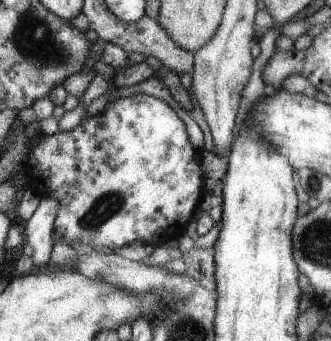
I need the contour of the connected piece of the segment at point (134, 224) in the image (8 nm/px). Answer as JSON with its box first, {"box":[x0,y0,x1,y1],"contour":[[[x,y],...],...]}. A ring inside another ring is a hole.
{"box":[26,93,206,249],"contour":[[[137,93],[127,98],[119,97],[110,106],[106,107],[101,113],[85,118],[79,125],[70,132],[61,131],[55,135],[39,136],[39,141],[31,146],[26,160],[27,178],[30,185],[40,192],[42,196],[54,195],[59,202],[59,209],[54,219],[55,238],[62,238],[64,244],[72,246],[74,242],[89,244],[92,248],[96,246],[106,246],[115,249],[123,247],[134,241],[140,241],[149,245],[167,244],[170,240],[177,240],[187,232],[188,225],[197,213],[197,206],[200,202],[204,190],[206,175],[201,170],[199,151],[196,150],[188,141],[186,126],[176,115],[176,112],[164,101],[156,97]]]}

